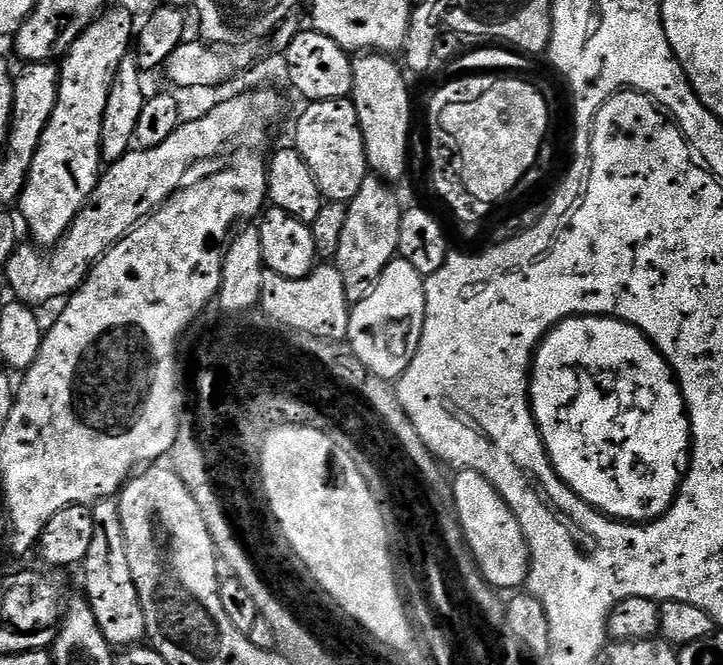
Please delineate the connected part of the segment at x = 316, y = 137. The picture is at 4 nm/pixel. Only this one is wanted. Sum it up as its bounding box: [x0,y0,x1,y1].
[296,99,370,202]

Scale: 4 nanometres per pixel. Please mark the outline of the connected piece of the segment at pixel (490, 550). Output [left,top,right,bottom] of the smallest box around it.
[450,470,528,590]

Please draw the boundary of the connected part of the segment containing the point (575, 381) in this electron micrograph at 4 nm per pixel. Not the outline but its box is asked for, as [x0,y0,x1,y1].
[530,316,692,524]

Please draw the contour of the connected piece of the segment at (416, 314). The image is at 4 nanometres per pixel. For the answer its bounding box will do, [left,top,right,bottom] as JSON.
[347,259,426,382]

